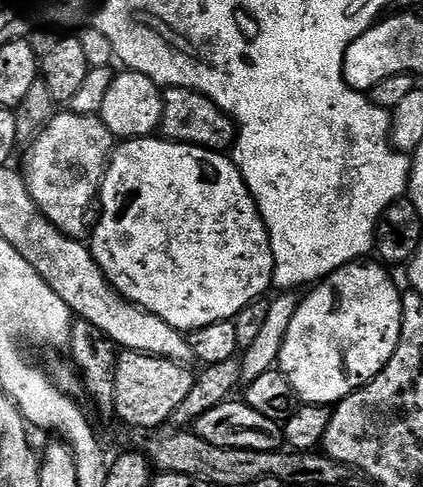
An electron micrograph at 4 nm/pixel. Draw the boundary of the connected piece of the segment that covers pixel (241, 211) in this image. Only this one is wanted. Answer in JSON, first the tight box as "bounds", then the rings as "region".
{"bounds":[88,136,274,334],"region":[[[143,136],[141,140],[124,140],[115,147],[110,163],[106,165],[106,177],[102,179],[100,215],[93,225],[88,247],[106,276],[107,282],[115,291],[138,308],[151,312],[183,334],[192,333],[204,326],[212,326],[212,322],[233,320],[240,314],[240,310],[244,310],[244,306],[265,297],[266,291],[271,291],[274,279],[274,255],[270,249],[270,236],[266,232],[266,223],[262,221],[256,202],[233,159],[221,152],[214,152],[211,148],[198,148],[195,144],[178,144],[174,140],[154,136]]]}

